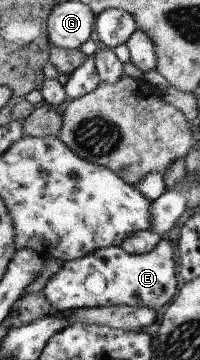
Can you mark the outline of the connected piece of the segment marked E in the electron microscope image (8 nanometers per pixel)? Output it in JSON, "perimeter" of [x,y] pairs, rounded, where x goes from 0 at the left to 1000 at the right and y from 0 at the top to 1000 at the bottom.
{"perimeter":[[[870,650],[810,656],[760,697],[715,706],[645,706],[600,683],[550,683],[495,692],[415,717],[340,722],[300,753],[270,761],[210,806],[245,831],[270,861],[310,869],[380,856],[640,850],[665,856],[770,856],[790,867],[860,836],[885,817],[900,781],[880,750],[880,706],[850,672]]]}

